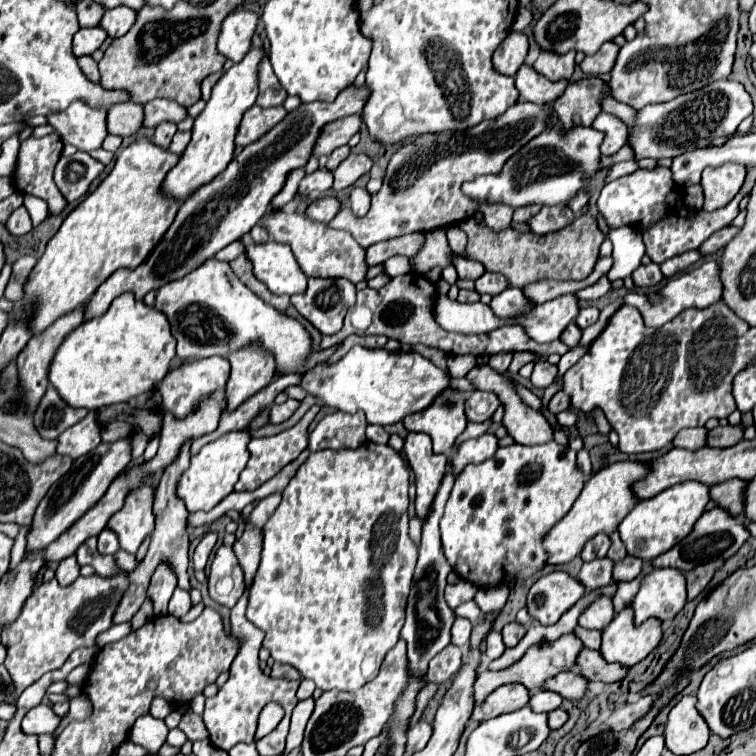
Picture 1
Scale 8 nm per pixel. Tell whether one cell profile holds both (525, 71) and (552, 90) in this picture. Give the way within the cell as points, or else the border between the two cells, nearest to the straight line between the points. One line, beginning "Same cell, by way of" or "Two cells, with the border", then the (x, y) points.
Same cell, by way of (539, 87)

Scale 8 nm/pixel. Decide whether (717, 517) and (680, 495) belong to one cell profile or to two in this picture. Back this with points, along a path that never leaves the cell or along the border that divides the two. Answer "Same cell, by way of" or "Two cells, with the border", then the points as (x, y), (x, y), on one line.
Two cells, with the border (652, 561), (657, 559), (657, 556), (676, 547), (681, 540), (684, 540), (685, 536), (688, 536), (693, 531), (697, 520), (700, 520), (705, 512)

